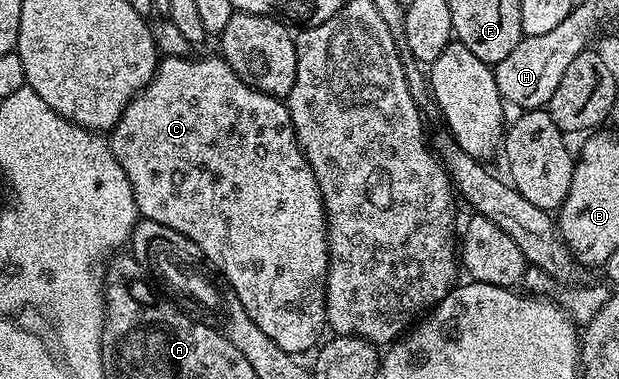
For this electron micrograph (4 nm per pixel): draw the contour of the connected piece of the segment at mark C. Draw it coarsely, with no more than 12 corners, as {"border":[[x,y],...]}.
{"border":[[163,57],[110,130],[289,354],[327,325],[327,216],[286,104]]}

